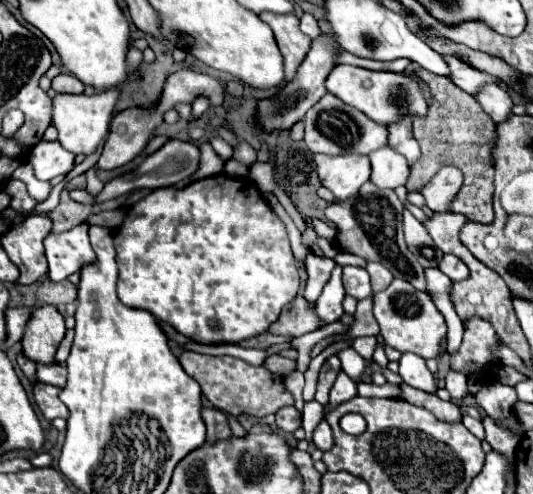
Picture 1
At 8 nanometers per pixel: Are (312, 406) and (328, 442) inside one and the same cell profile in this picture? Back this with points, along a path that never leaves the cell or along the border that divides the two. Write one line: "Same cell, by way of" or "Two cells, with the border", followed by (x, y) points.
Two cells, with the border (316, 447), (312, 440), (313, 431), (315, 430), (315, 427), (324, 419)

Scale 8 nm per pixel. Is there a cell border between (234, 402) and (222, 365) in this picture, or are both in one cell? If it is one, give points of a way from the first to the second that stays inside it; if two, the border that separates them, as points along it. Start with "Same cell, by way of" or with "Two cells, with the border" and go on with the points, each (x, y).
Same cell, by way of (222, 377)

